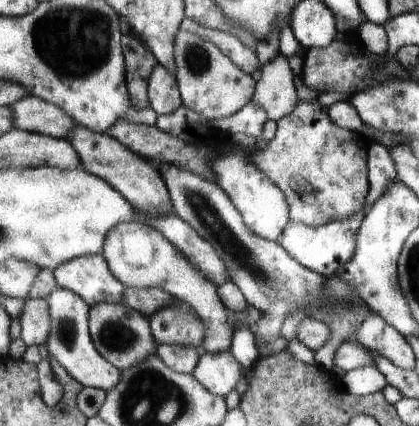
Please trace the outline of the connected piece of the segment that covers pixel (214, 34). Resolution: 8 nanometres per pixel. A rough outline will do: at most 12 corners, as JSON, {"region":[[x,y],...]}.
{"region":[[188,17],[184,30],[216,44],[244,72],[260,71],[253,49],[234,34],[202,27]]}

